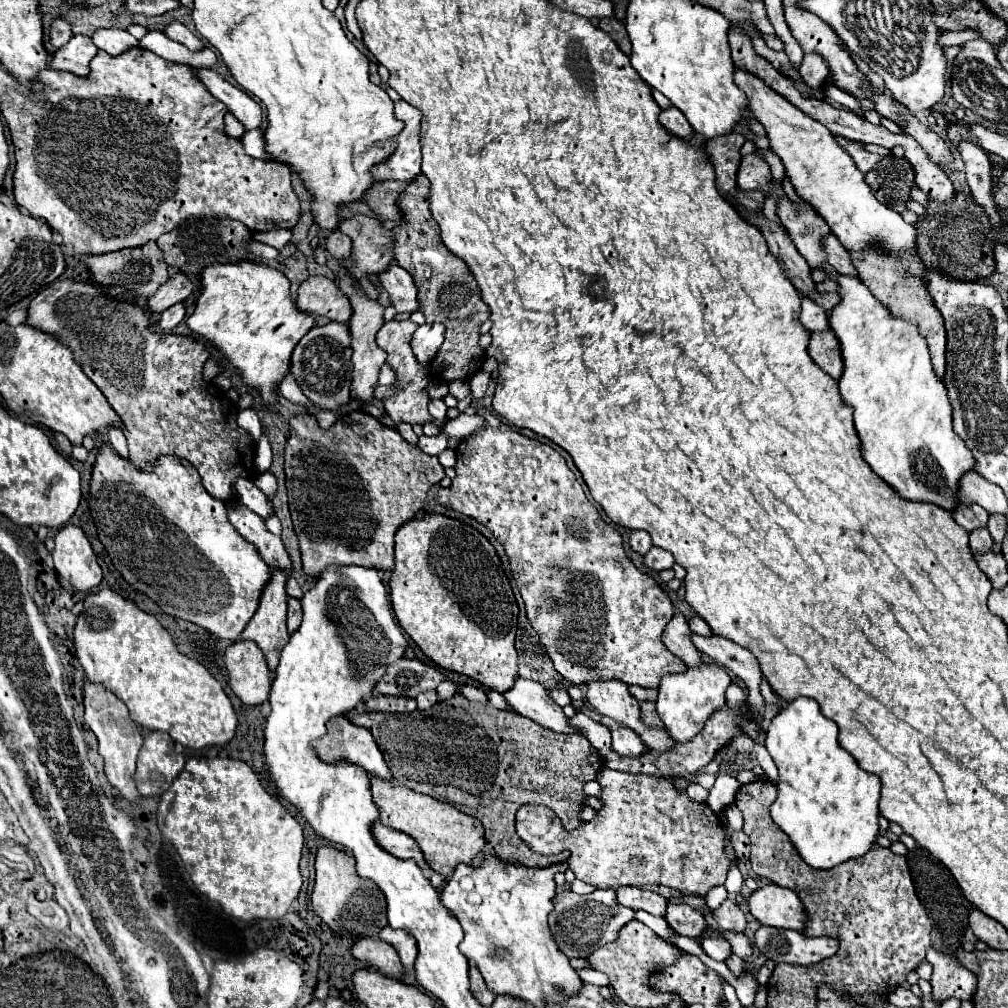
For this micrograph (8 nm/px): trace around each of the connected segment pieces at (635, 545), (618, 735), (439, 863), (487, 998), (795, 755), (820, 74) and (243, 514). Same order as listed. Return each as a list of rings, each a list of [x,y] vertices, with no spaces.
[[[631,531],[631,535],[629,535],[629,545],[631,545],[631,549],[635,549],[637,553],[643,553],[643,555],[645,555],[645,553],[651,549],[653,541],[651,541],[651,535],[645,533],[645,531]]]
[[[613,727],[611,735],[613,735],[611,749],[621,757],[641,757],[649,751],[641,737],[637,737],[637,733],[631,731],[629,727]]]
[[[371,777],[371,793],[373,801],[381,809],[381,823],[411,835],[419,843],[429,867],[443,877],[449,877],[459,863],[473,863],[485,847],[481,821],[465,815],[445,801],[417,793],[405,785],[395,785],[393,781],[381,777]]]
[[[471,963],[469,967],[469,977],[471,977],[471,993],[473,997],[483,1005],[483,1007],[489,1007],[493,1003],[493,993],[489,993],[489,989],[485,989],[485,981],[481,977],[481,973],[477,973],[477,967]]]
[[[799,697],[777,711],[767,729],[765,739],[765,747],[779,769],[779,783],[777,783],[779,795],[771,805],[771,817],[781,827],[781,831],[789,835],[791,843],[805,859],[805,863],[809,863],[815,869],[831,869],[841,861],[861,857],[865,851],[869,851],[879,833],[877,805],[881,781],[877,775],[863,771],[853,759],[853,755],[839,745],[837,737],[839,737],[837,723],[821,713],[819,703],[809,697]]]
[[[809,53],[809,55],[805,55],[805,59],[799,67],[799,75],[809,89],[819,91],[829,77],[829,69],[827,69],[825,61],[821,61],[821,57],[817,57],[815,53]]]
[[[233,501],[229,507],[227,507],[227,515],[229,515],[229,523],[247,539],[251,541],[261,557],[273,567],[281,567],[283,571],[291,571],[291,561],[289,561],[289,555],[285,551],[285,545],[281,541],[281,537],[273,535],[267,525],[265,525],[265,519],[261,515],[257,515],[255,511],[247,509],[245,505],[241,505],[239,501]]]

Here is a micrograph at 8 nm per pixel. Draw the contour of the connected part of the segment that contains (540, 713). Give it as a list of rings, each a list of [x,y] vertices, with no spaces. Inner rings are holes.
[[[517,679],[513,687],[503,693],[503,697],[517,713],[537,721],[539,725],[557,733],[573,733],[561,707],[547,697],[543,685],[527,679]]]

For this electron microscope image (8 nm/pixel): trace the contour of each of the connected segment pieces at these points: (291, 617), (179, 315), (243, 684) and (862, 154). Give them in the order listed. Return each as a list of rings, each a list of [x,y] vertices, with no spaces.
[[[289,597],[289,613],[287,613],[287,629],[289,629],[289,633],[293,633],[301,625],[301,617],[303,617],[301,601],[295,599],[295,597]]]
[[[183,303],[171,305],[169,309],[165,309],[165,311],[161,313],[159,327],[161,327],[163,331],[171,331],[177,323],[181,323],[181,321],[183,321],[183,317],[185,317],[185,307],[183,307]]]
[[[235,641],[225,651],[229,685],[245,705],[263,705],[271,691],[271,671],[253,641]]]
[[[835,137],[837,139],[837,143],[853,157],[853,161],[855,161],[855,165],[863,171],[863,173],[867,173],[867,169],[871,169],[875,163],[877,163],[877,155],[873,155],[873,153],[867,153],[867,151],[863,151],[859,145],[855,145],[855,143],[849,143],[847,139],[843,139],[843,137]]]

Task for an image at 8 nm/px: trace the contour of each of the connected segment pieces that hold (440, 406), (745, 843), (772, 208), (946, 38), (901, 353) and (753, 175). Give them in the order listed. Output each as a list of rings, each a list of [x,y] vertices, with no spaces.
[[[433,399],[433,401],[429,401],[429,413],[431,413],[431,417],[433,417],[433,419],[443,421],[443,419],[447,417],[447,405],[445,405],[443,401]]]
[[[735,831],[732,833],[732,841],[736,856],[738,859],[746,860],[750,855],[750,843],[749,838],[743,831]]]
[[[775,195],[767,197],[767,199],[765,199],[765,205],[763,205],[763,213],[765,213],[765,217],[767,217],[769,221],[777,223],[779,227],[783,227],[781,219],[779,219],[779,215],[777,215],[777,201],[779,201],[779,199],[781,199],[781,197],[775,197]]]
[[[966,29],[961,32],[947,31],[945,35],[941,35],[941,45],[945,45],[945,47],[962,45],[969,40],[979,37],[980,34],[977,30]]]
[[[841,275],[837,283],[841,285],[841,303],[831,311],[829,325],[841,343],[845,367],[839,391],[843,401],[855,409],[853,421],[863,443],[863,459],[903,499],[935,503],[953,513],[959,505],[959,481],[975,469],[975,457],[953,431],[953,409],[947,389],[933,373],[925,339],[915,325],[895,319],[857,277]]]
[[[749,153],[741,159],[741,167],[737,173],[737,185],[743,191],[749,189],[763,189],[771,183],[771,171],[765,159],[759,153]]]

